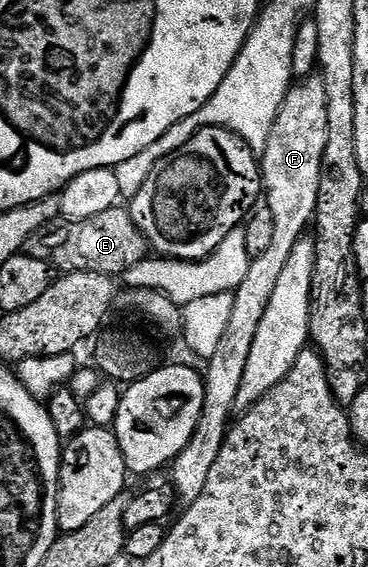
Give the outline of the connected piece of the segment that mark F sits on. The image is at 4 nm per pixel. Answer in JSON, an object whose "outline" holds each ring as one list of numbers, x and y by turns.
{"outline":[[309,77,293,82,280,106,278,117,270,129,266,149,259,156,262,191,266,205,274,213,274,238,266,253,262,253,248,264,246,277,234,294,234,309,230,321,215,346,213,356,206,360,202,378,204,400,198,425,190,441,170,464,171,486,185,504,193,503,206,489,206,477,210,468,218,461,218,453,228,436,228,428,234,419,238,389,242,389,242,377,246,374,246,361,254,346,258,325,270,305,270,296,278,285,278,276,290,258,290,252,298,241,305,238,307,229,316,218,318,205,318,177,322,173,322,153,326,150,326,85,319,77]]}

